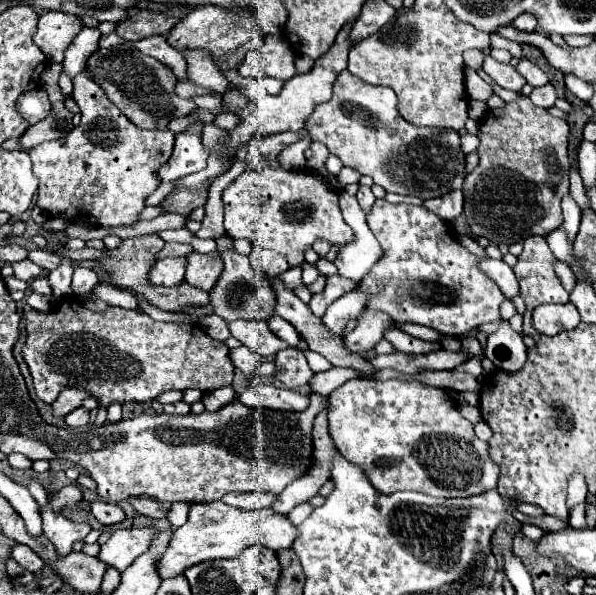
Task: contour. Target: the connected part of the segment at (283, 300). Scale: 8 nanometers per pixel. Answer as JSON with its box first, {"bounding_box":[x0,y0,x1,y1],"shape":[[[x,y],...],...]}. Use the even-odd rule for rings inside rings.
{"bounding_box":[272,277,376,377],"shape":[[[272,277],[272,283],[274,283],[274,289],[276,289],[276,299],[278,299],[278,301],[276,301],[276,313],[278,313],[280,317],[284,317],[286,321],[290,321],[290,323],[298,329],[300,337],[304,337],[304,341],[308,343],[308,347],[310,347],[312,351],[324,355],[324,357],[326,357],[332,365],[336,365],[336,367],[352,367],[352,369],[358,369],[360,373],[364,373],[364,375],[368,375],[368,377],[376,371],[364,357],[360,357],[360,355],[348,351],[348,349],[344,347],[342,337],[332,335],[330,329],[324,327],[322,319],[316,317],[316,315],[310,311],[310,307],[308,307],[306,303],[302,303],[292,291],[288,291],[280,279],[274,279],[274,277]]]}

